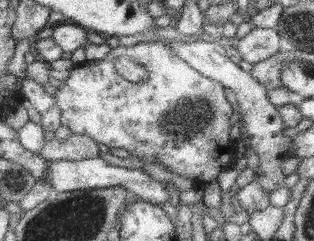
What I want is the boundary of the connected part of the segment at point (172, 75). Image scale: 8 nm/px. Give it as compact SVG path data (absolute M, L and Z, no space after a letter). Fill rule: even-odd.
M150 42L118 45L111 49L106 58L74 66L70 77L52 95L62 111L61 125L70 128L73 134L89 136L94 142L110 149L124 148L132 152L134 157L142 159L142 162L163 164L174 174L194 181L195 193L199 193L206 183L216 180L222 170L232 168L231 160L236 157L236 146L230 140L230 117L236 111L232 110L224 91L225 87L217 80L198 72L168 45ZM120 55L140 63L149 76L138 84L126 80L116 71L114 64L114 59Z

